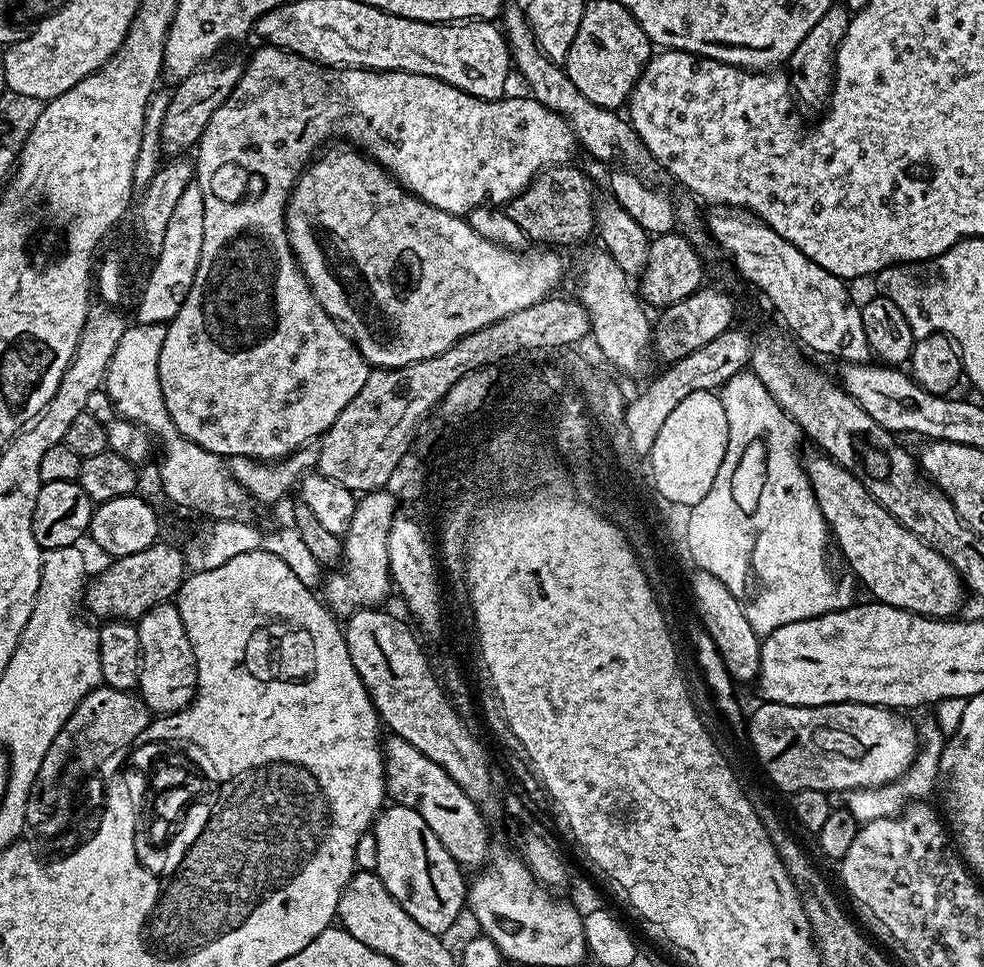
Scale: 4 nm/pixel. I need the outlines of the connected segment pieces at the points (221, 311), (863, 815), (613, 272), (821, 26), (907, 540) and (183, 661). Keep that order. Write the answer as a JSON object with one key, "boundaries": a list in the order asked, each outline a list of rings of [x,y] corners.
{"boundaries":[[[[260,46],[260,49],[253,54],[252,57],[247,57],[244,73],[242,78],[238,82],[238,86],[234,86],[234,90],[230,94],[230,98],[226,98],[226,102],[222,102],[222,106],[218,106],[218,110],[214,110],[214,118],[210,118],[210,122],[206,126],[206,130],[202,134],[198,147],[194,152],[194,180],[195,183],[200,185],[202,190],[202,198],[204,199],[204,221],[202,222],[202,258],[198,262],[198,270],[194,274],[194,282],[190,286],[190,294],[186,298],[186,302],[180,307],[180,312],[168,321],[166,325],[166,342],[162,342],[162,354],[158,358],[158,374],[160,375],[160,385],[162,386],[162,396],[166,402],[166,410],[170,414],[170,418],[174,422],[176,429],[184,435],[184,437],[190,442],[194,442],[198,446],[202,446],[202,450],[210,450],[214,454],[218,454],[222,457],[229,457],[232,455],[245,455],[248,458],[254,458],[262,461],[273,461],[281,460],[288,456],[292,452],[299,450],[301,446],[306,443],[315,441],[317,438],[324,435],[324,432],[330,427],[338,414],[341,414],[342,410],[346,408],[346,404],[350,402],[352,398],[360,390],[362,390],[363,384],[367,380],[367,376],[370,371],[370,365],[367,360],[364,359],[356,345],[353,344],[351,336],[340,327],[336,321],[330,318],[330,314],[326,314],[326,310],[322,308],[318,302],[318,298],[313,294],[312,287],[308,284],[308,279],[304,276],[303,270],[301,270],[299,264],[296,263],[296,256],[292,252],[292,247],[288,241],[287,231],[282,230],[281,224],[286,216],[286,209],[288,207],[288,197],[292,194],[292,187],[296,184],[296,179],[300,177],[300,173],[312,163],[314,157],[329,143],[328,139],[332,139],[332,142],[347,142],[349,145],[355,146],[359,151],[363,152],[365,156],[370,160],[375,160],[381,168],[385,168],[396,181],[406,189],[407,192],[411,192],[413,196],[416,196],[422,202],[426,202],[430,206],[434,206],[438,210],[442,210],[446,214],[451,216],[462,216],[467,217],[468,213],[474,211],[475,208],[483,208],[489,204],[492,206],[504,206],[507,205],[508,201],[512,200],[519,194],[522,189],[527,188],[530,181],[536,177],[537,172],[542,172],[546,168],[553,166],[564,166],[569,163],[568,160],[572,155],[578,152],[578,141],[576,136],[572,133],[572,127],[566,122],[566,118],[562,118],[554,110],[550,110],[546,106],[542,106],[542,102],[532,99],[531,95],[523,94],[524,96],[511,96],[511,94],[505,95],[503,98],[498,100],[483,100],[477,96],[471,96],[466,94],[462,90],[458,90],[454,86],[450,86],[446,82],[442,82],[438,78],[430,78],[429,76],[423,76],[422,74],[414,74],[413,72],[381,72],[379,70],[373,70],[371,68],[350,68],[347,66],[325,66],[323,64],[315,64],[313,60],[307,60],[301,56],[295,56],[292,52],[286,52],[282,48],[274,48],[271,46]]],[[[919,721],[916,761],[897,780],[885,784],[882,788],[855,788],[849,792],[839,793],[839,807],[853,816],[857,825],[863,826],[874,822],[878,818],[898,816],[909,802],[923,801],[928,798],[931,792],[933,795],[938,784],[940,759],[942,758],[945,739],[945,733],[940,733],[940,728],[934,721]]],[[[596,246],[593,252],[581,258],[578,301],[589,314],[591,336],[597,340],[609,365],[612,363],[628,376],[644,376],[652,368],[650,349],[654,344],[654,324],[650,316],[648,320],[649,309],[642,303],[633,285],[631,288],[628,284],[631,284],[630,277],[603,247]]],[[[832,3],[826,14],[822,14],[822,18],[814,22],[810,34],[806,34],[802,42],[798,42],[794,54],[786,62],[786,72],[790,77],[795,103],[801,113],[809,112],[812,118],[819,117],[829,107],[832,99],[832,86],[836,75],[836,52],[848,33],[849,19],[850,13],[843,3]]],[[[825,454],[805,459],[805,472],[815,500],[852,572],[868,587],[873,601],[938,620],[955,617],[964,604],[966,585],[954,566],[918,538],[867,492],[866,486]]],[[[175,603],[158,604],[139,619],[136,629],[142,658],[138,685],[141,699],[152,714],[182,711],[196,699],[196,659],[186,626],[182,626],[182,614]]]]}

